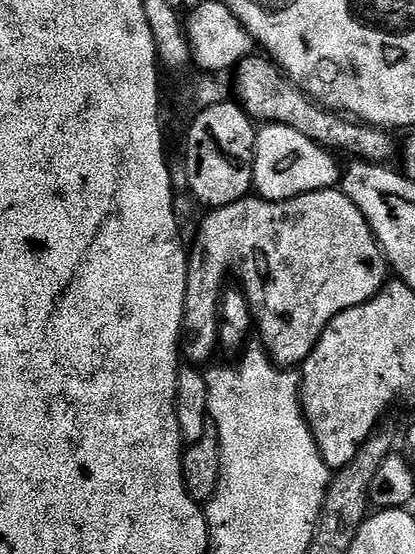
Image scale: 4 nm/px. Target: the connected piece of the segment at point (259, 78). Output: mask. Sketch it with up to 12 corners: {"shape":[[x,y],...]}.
{"shape":[[267,55],[236,65],[235,99],[261,125],[387,165],[385,129],[316,103]]}

